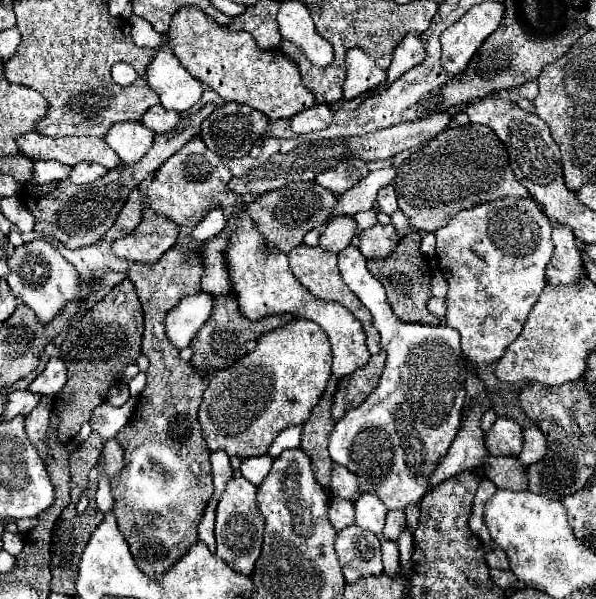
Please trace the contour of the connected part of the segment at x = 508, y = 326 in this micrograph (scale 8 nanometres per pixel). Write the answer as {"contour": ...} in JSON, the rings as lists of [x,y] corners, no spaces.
{"contour":[[[499,198],[497,202],[479,204],[469,210],[461,210],[447,226],[435,232],[437,236],[437,260],[443,276],[449,284],[447,292],[447,326],[461,334],[463,354],[469,358],[473,368],[485,366],[501,358],[507,346],[521,334],[521,326],[529,316],[529,310],[539,300],[545,288],[545,266],[553,254],[551,222],[543,214],[537,202],[529,198]]]}

